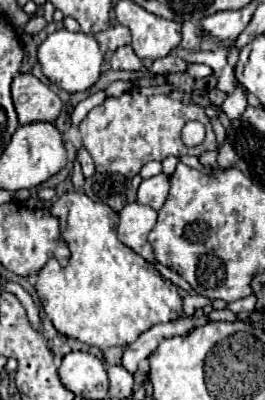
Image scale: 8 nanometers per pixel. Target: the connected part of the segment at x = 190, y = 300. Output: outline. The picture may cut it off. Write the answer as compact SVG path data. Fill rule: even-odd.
M188 295L183 298L183 313L180 318L185 318L194 315L195 310L211 305L212 300L202 295Z

